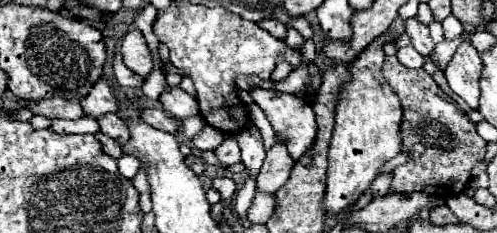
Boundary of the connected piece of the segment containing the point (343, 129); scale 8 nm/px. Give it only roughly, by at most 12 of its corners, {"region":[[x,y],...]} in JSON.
{"region":[[388,32],[350,64],[328,148],[326,214],[400,152],[402,108],[380,72]]}

